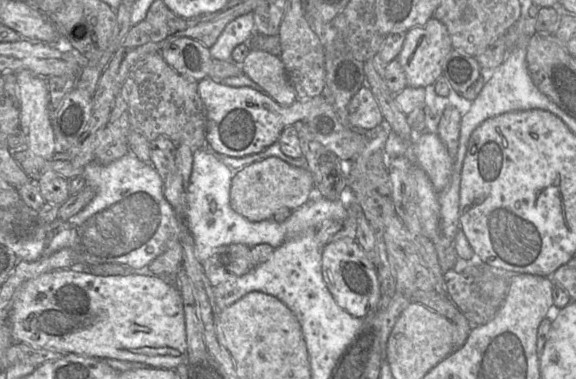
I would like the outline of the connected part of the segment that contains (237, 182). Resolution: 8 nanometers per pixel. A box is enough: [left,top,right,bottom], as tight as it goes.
[230,157,314,222]

